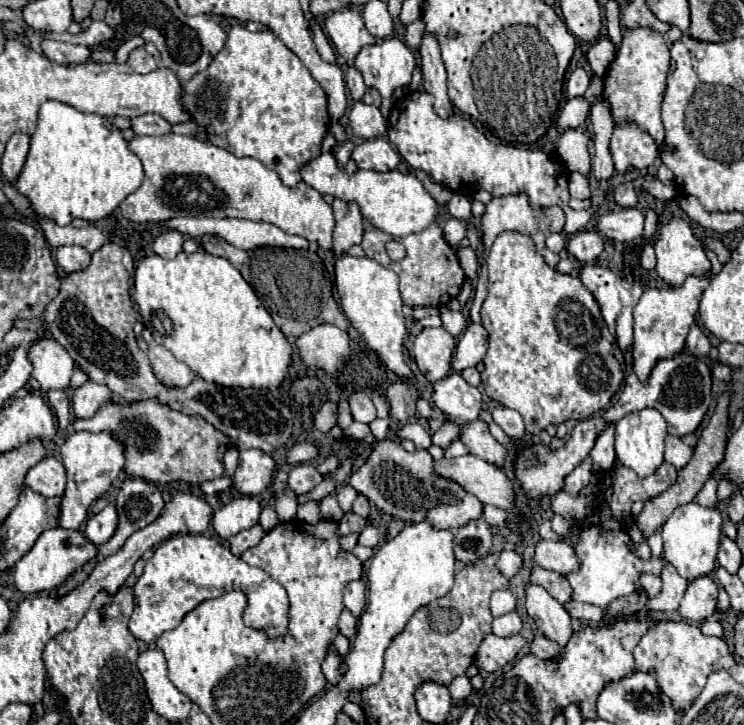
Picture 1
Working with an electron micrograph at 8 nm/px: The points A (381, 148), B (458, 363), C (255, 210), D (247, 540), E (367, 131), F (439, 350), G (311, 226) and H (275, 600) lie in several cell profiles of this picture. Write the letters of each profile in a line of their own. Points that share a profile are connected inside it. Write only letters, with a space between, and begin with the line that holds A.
A
B
C G
D
E
F
H

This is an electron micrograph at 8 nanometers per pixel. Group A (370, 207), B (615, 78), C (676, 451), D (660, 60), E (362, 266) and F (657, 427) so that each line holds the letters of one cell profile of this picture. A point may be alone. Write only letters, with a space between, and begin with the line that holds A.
A
B D
C
E
F

